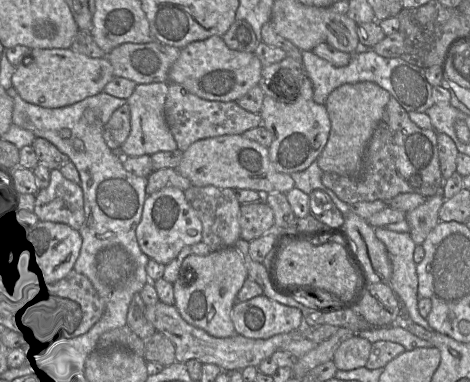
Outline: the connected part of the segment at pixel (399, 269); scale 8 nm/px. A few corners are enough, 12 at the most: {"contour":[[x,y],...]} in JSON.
{"contour":[[375,228],[392,265],[389,286],[404,313],[432,330],[418,310],[409,233]]}

